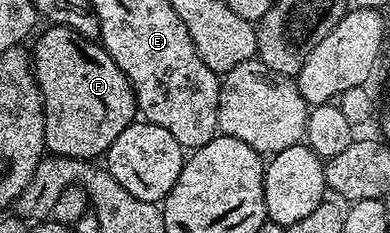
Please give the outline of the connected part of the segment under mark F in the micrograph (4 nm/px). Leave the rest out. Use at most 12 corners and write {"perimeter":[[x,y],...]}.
{"perimeter":[[46,27],[31,48],[45,146],[93,160],[134,123],[97,40]]}

